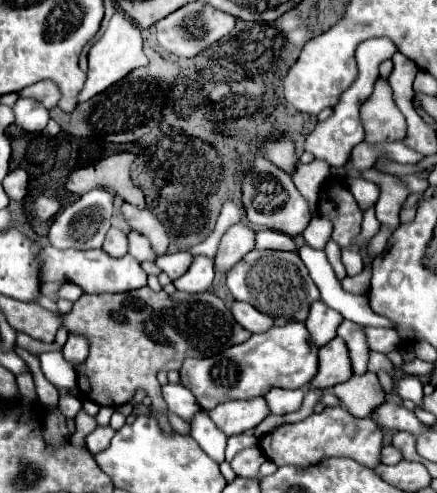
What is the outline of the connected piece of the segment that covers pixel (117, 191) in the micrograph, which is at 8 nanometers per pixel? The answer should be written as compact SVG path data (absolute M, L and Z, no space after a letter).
M117 153L101 159L95 165L73 169L67 177L65 189L69 193L85 193L91 189L107 189L115 197L135 207L145 207L145 199L139 187L133 185L129 177L129 167L133 163L133 153Z

